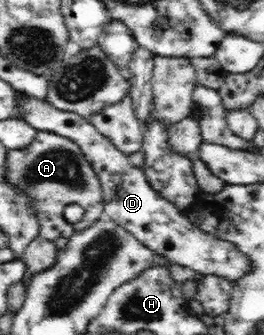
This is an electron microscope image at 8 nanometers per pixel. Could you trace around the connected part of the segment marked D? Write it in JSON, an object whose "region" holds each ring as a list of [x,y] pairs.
{"region":[[[18,91],[16,95],[18,119],[38,132],[51,132],[63,138],[71,139],[79,145],[84,158],[91,164],[101,183],[104,216],[114,219],[119,227],[125,228],[151,250],[166,256],[171,262],[189,266],[199,275],[215,275],[229,281],[247,274],[247,257],[229,242],[211,238],[187,218],[185,211],[175,203],[169,202],[155,190],[142,168],[135,167],[129,156],[111,143],[107,136],[100,134],[98,128],[89,120],[74,113],[63,112],[51,107],[42,99],[25,95]]]}

